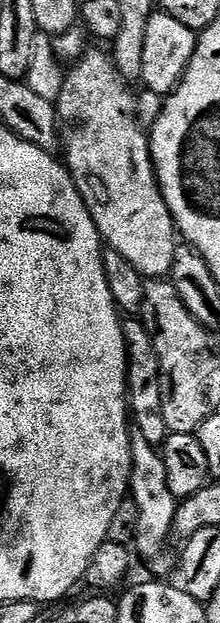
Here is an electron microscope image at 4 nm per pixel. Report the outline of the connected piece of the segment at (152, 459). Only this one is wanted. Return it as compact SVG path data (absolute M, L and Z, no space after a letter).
M132 432L132 469L128 479L130 499L138 510L138 530L134 541L134 552L137 557L152 563L153 577L164 578L173 571L174 560L168 557L168 539L173 539L178 501L170 494L170 486L166 486L166 468L160 457L161 449L155 444L146 442L142 434Z

